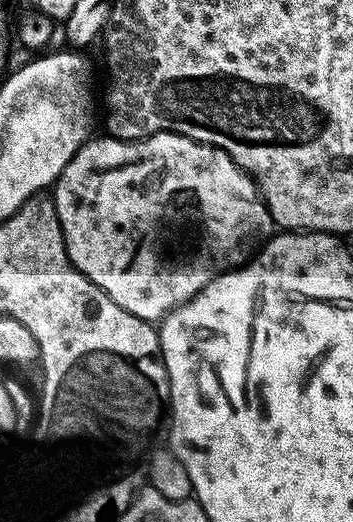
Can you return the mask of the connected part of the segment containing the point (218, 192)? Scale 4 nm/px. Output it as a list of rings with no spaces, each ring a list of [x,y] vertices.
[[[158,132],[155,136],[147,136],[145,140],[103,139],[89,139],[87,144],[77,150],[74,158],[70,158],[54,185],[54,199],[60,229],[64,231],[64,246],[72,260],[72,267],[78,269],[87,280],[97,284],[114,302],[118,302],[122,310],[149,322],[163,321],[173,308],[181,308],[183,304],[195,299],[211,280],[225,272],[244,267],[273,235],[272,213],[268,211],[256,180],[239,168],[221,148],[199,144],[198,141],[179,136],[176,132]]]

